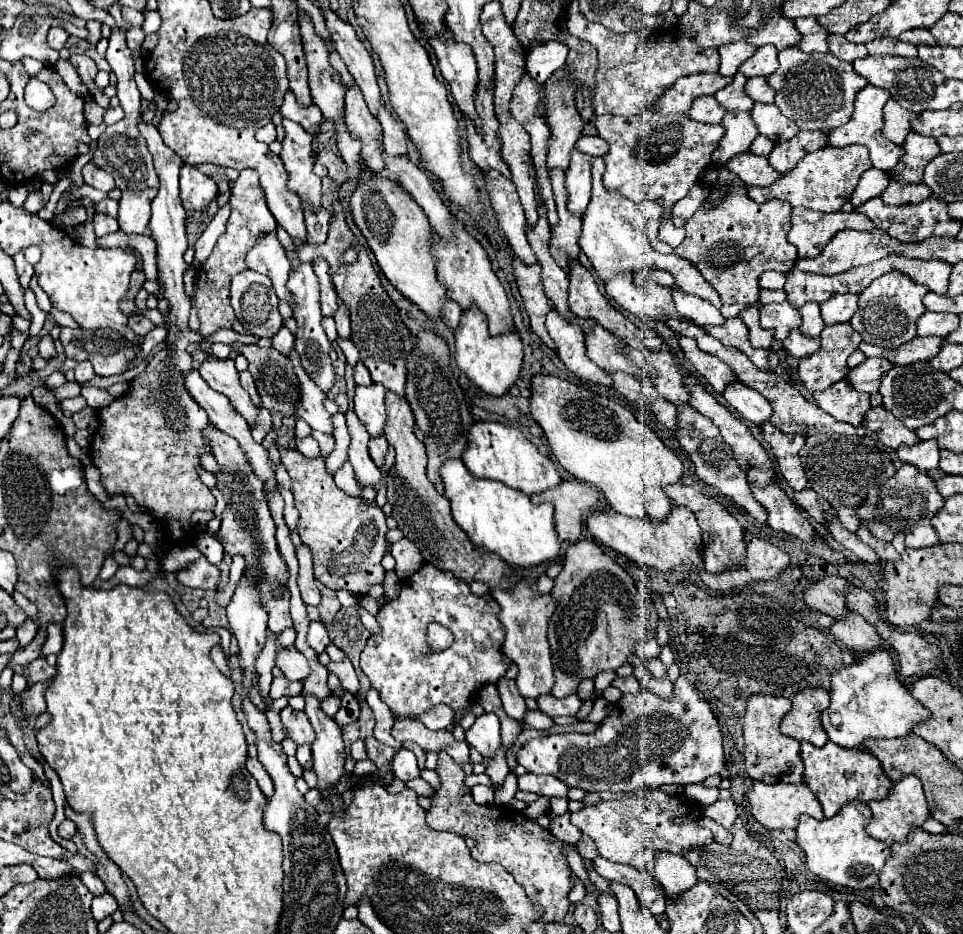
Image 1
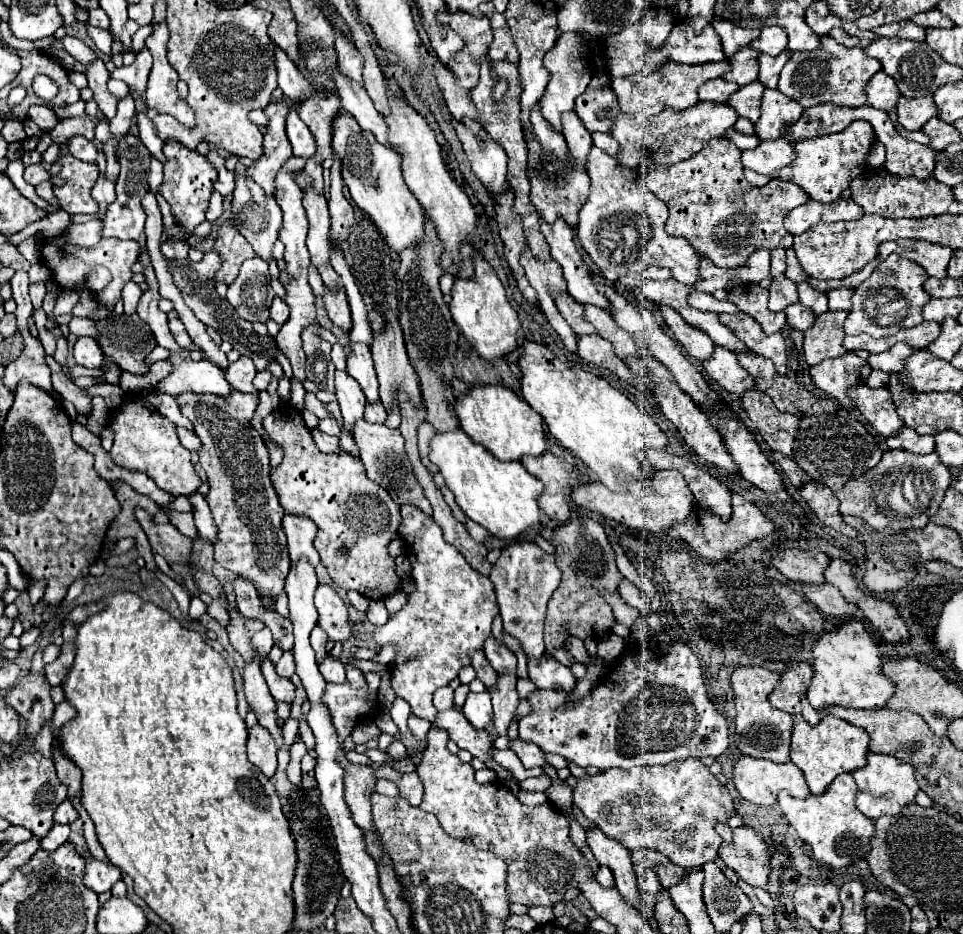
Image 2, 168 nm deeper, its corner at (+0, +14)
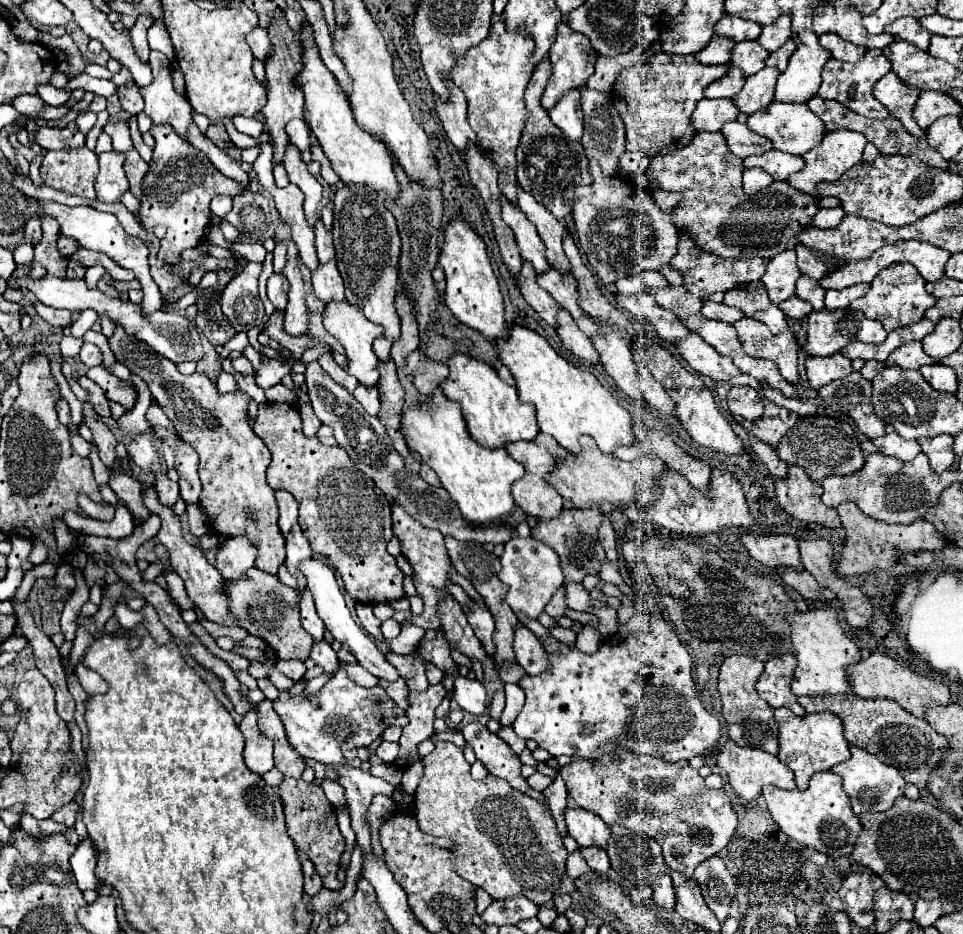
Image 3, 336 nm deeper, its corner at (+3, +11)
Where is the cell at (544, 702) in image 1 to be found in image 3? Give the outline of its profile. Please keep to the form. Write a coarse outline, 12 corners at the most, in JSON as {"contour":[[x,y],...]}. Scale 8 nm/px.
{"contour":[[515,626],[513,652],[527,674],[545,672],[545,650],[525,626]]}

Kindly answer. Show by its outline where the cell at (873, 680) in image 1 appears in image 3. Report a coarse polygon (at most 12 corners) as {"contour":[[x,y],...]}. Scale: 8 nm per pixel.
{"contour":[[831,606],[787,616],[795,696],[851,692],[859,648]]}

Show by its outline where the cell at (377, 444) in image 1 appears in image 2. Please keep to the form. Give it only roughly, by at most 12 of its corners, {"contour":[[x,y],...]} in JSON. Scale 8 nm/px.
{"contour":[[366,405],[364,419],[368,423],[384,423],[386,409],[380,405]]}

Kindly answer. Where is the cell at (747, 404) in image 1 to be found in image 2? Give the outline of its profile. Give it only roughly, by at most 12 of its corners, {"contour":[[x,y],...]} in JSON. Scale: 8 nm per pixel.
{"contour":[[716,347],[702,363],[726,391],[744,395],[756,383],[736,353]]}

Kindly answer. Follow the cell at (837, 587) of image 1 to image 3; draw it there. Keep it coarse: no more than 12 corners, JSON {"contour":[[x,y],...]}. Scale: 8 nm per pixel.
{"contour":[[741,532],[739,540],[769,568],[801,568],[791,534]]}

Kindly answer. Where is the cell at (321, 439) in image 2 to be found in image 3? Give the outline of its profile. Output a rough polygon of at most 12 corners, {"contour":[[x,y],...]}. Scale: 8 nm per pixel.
{"contour":[[301,402],[299,408],[305,436],[315,436],[321,422],[311,404]]}

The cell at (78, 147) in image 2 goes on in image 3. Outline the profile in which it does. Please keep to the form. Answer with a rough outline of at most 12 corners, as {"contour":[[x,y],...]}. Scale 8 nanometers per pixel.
{"contour":[[75,122],[63,128],[39,124],[35,142],[45,150],[83,146]]}

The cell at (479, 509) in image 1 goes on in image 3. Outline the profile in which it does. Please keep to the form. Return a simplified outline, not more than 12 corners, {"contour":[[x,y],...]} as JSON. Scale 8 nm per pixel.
{"contour":[[435,388],[401,432],[467,522],[515,506],[525,470],[477,444],[461,406]]}

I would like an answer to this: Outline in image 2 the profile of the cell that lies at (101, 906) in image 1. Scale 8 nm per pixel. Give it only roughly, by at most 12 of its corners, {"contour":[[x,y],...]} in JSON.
{"contour":[[94,857],[86,859],[84,885],[110,891],[122,871]]}

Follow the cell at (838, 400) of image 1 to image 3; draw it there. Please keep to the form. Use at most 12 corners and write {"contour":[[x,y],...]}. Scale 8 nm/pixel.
{"contour":[[841,352],[809,356],[805,362],[811,388],[847,376],[851,360]]}

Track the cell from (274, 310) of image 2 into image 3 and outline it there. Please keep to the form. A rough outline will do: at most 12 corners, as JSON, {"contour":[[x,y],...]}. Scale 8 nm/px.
{"contour":[[271,274],[267,296],[275,310],[285,310],[289,280]]}

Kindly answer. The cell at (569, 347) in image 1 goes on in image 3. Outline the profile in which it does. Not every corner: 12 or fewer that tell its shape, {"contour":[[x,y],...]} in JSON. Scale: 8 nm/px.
{"contour":[[501,196],[503,220],[515,232],[521,258],[537,274],[549,268],[545,246],[521,208]]}

